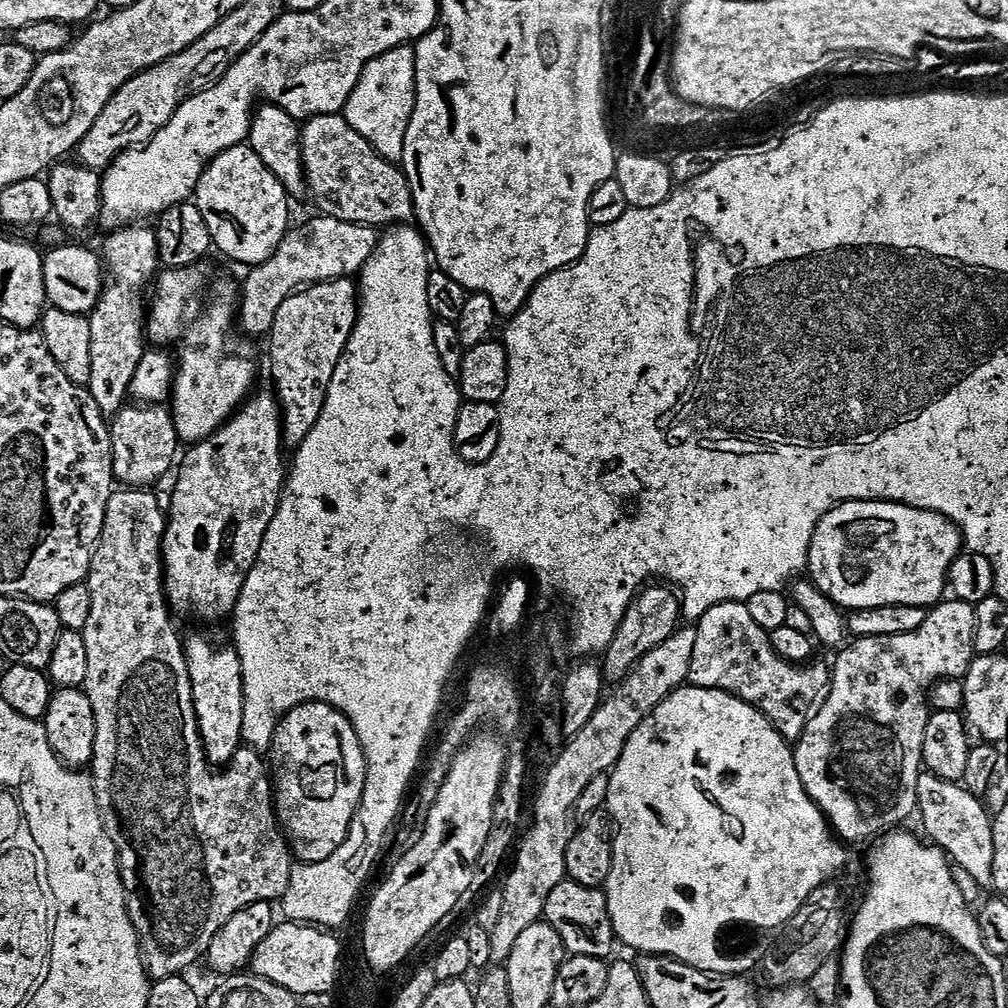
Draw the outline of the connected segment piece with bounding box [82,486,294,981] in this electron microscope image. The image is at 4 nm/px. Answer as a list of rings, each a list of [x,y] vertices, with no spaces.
[[[124,486],[113,491],[110,502],[106,506],[102,534],[98,538],[98,546],[86,581],[86,587],[90,594],[90,618],[86,618],[86,626],[83,630],[87,669],[82,691],[90,698],[90,706],[94,706],[94,722],[98,726],[98,734],[94,734],[94,758],[90,765],[90,775],[92,785],[96,787],[100,821],[104,823],[106,834],[110,834],[116,847],[120,877],[124,883],[124,893],[126,894],[126,906],[130,914],[130,922],[140,939],[140,954],[144,960],[144,971],[153,981],[157,981],[187,973],[187,968],[195,960],[203,961],[207,957],[210,942],[214,942],[214,934],[218,934],[218,930],[222,930],[222,926],[226,926],[226,922],[230,922],[230,918],[234,918],[234,914],[238,914],[238,910],[263,900],[279,901],[290,886],[294,857],[292,849],[288,846],[288,838],[284,835],[280,822],[276,818],[274,780],[270,775],[270,768],[265,757],[254,751],[253,748],[241,746],[226,767],[223,770],[217,770],[208,763],[208,755],[204,753],[204,743],[200,737],[198,722],[194,714],[192,687],[190,686],[188,661],[184,659],[182,636],[176,633],[176,628],[172,625],[173,613],[170,611],[168,597],[164,590],[164,553],[162,549],[164,547],[166,512],[162,504],[160,508],[160,500],[152,492],[155,491]]]

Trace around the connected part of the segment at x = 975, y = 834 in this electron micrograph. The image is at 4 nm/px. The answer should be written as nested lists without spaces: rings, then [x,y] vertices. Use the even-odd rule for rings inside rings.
[[[921,774],[916,795],[918,820],[924,823],[924,828],[928,831],[927,839],[942,849],[959,871],[961,868],[978,887],[991,889],[994,874],[993,817],[985,808],[983,799],[977,793],[975,796],[974,793],[967,792],[964,786],[960,782],[951,784],[939,780],[937,776]]]

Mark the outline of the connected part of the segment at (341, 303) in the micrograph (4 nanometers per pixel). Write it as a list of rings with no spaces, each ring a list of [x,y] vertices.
[[[345,278],[331,280],[325,284],[314,284],[296,292],[282,306],[278,306],[278,314],[272,323],[270,341],[272,340],[272,380],[276,383],[274,395],[280,405],[284,442],[289,449],[300,447],[306,434],[314,430],[318,422],[318,414],[322,414],[322,406],[326,402],[326,394],[330,386],[330,378],[334,378],[334,370],[342,358],[350,334],[356,325],[356,309],[358,307],[358,284],[355,279]]]

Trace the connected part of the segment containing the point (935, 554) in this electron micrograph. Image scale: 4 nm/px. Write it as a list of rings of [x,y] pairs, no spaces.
[[[847,500],[818,522],[806,572],[812,583],[844,610],[886,606],[931,609],[941,603],[948,571],[961,551],[959,528],[937,512],[889,500]]]

